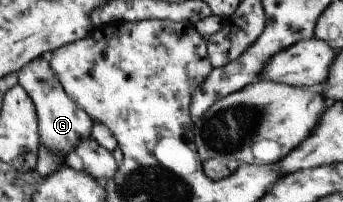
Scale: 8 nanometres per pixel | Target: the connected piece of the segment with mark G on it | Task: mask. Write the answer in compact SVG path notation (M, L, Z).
M42 55L34 57L16 73L17 84L24 89L35 108L39 145L49 151L66 155L80 139L90 137L92 119L66 94L46 58Z

